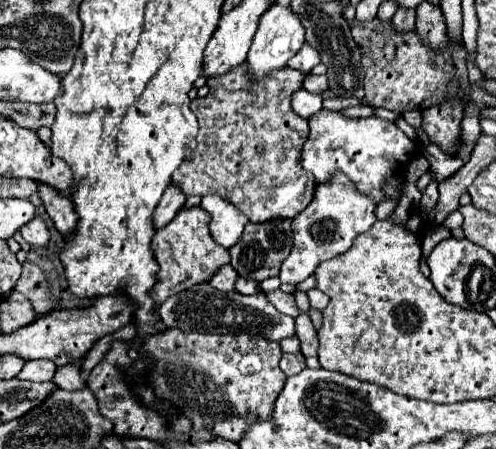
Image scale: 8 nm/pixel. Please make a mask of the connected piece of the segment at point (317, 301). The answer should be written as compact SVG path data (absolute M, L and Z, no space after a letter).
M310 289L308 297L310 297L310 307L314 307L318 311L324 311L324 307L328 305L328 295L320 293L318 289Z

